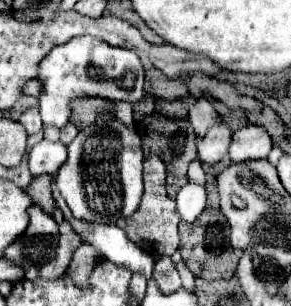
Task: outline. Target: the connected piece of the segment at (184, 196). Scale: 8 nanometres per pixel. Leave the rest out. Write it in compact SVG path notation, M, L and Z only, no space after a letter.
M188 180L186 186L180 188L178 198L176 198L178 212L180 212L182 220L186 220L186 222L194 222L206 208L206 202L208 202L206 186L200 182L194 182L194 180Z

